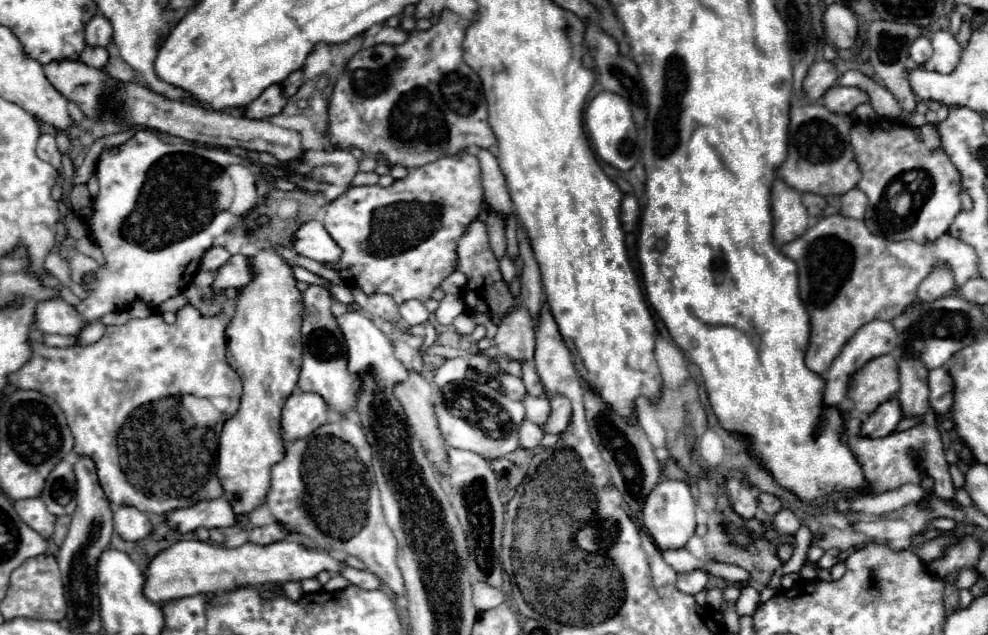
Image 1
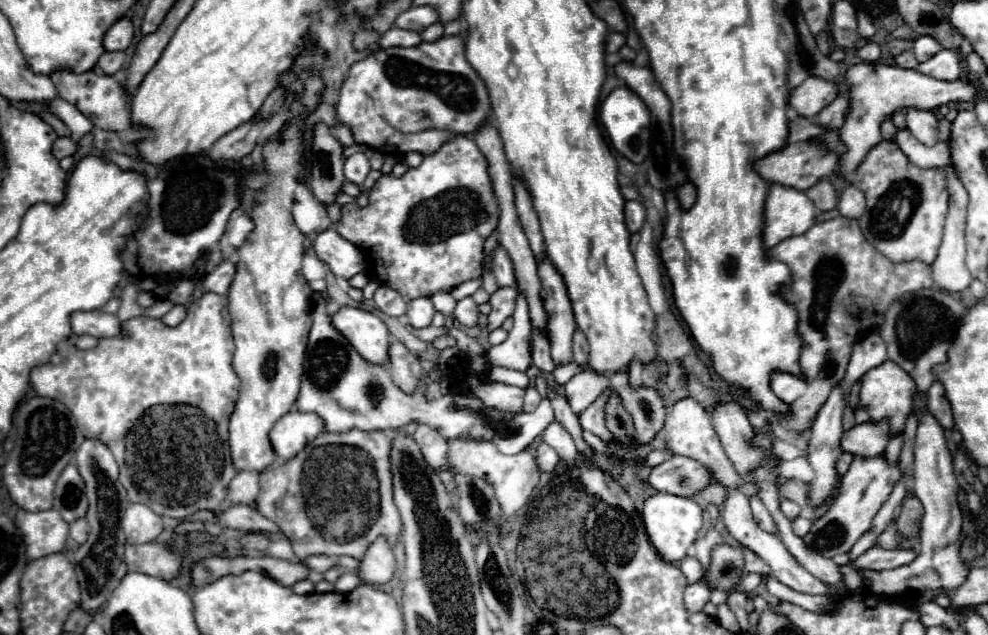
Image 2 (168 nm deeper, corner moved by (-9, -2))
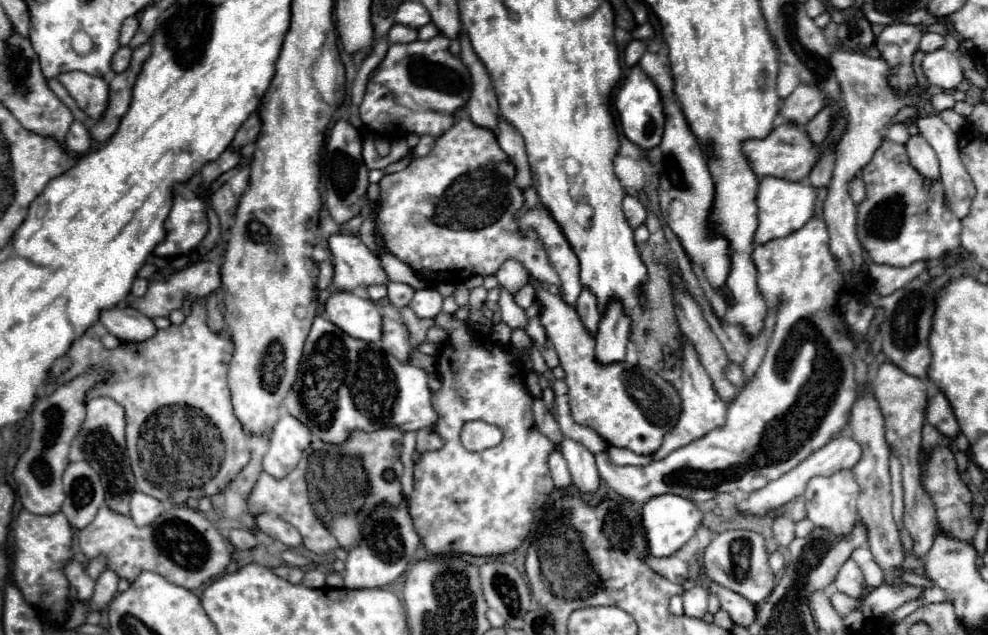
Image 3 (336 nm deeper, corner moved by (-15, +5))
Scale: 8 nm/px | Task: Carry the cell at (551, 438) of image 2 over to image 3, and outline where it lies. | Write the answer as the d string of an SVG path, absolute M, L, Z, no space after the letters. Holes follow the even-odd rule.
M563 438L561 442L561 452L567 460L567 466L569 466L569 472L577 490L581 494L595 494L599 490L601 478L595 468L593 454L579 442L567 440L567 438Z

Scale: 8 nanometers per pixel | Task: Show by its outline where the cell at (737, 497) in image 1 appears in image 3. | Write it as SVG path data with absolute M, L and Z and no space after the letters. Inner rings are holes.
M779 516L773 522L773 534L775 534L775 540L785 548L795 538L795 524L787 516Z

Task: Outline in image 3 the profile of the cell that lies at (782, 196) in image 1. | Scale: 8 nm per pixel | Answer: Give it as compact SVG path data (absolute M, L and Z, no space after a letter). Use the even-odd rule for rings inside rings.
M765 176L759 180L757 188L757 208L759 208L759 226L753 236L755 244L765 244L773 238L789 236L791 232L799 230L811 216L813 216L813 206L815 206L815 188L805 186L801 182L791 182L791 180L779 180L773 176Z

